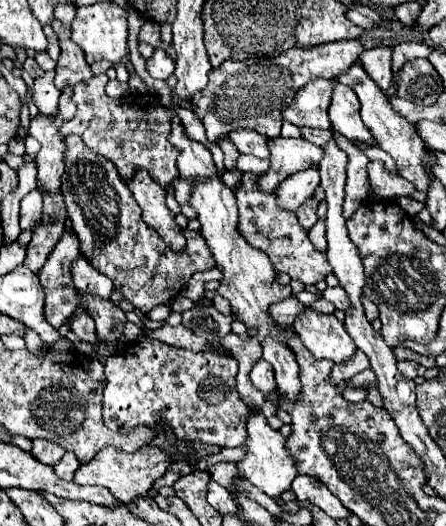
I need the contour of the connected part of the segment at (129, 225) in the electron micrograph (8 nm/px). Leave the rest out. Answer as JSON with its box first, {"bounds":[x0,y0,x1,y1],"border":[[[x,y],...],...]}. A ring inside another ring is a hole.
{"bounds":[62,136,216,314],"border":[[[80,136],[66,138],[64,164],[66,170],[62,176],[62,196],[72,220],[72,228],[80,240],[82,256],[98,272],[108,276],[116,290],[144,314],[154,306],[176,298],[194,272],[216,266],[204,238],[194,230],[184,230],[184,252],[172,252],[158,232],[148,228],[140,218],[140,208],[126,182],[120,178],[116,166],[104,156],[96,156],[96,152],[86,148]]]}

